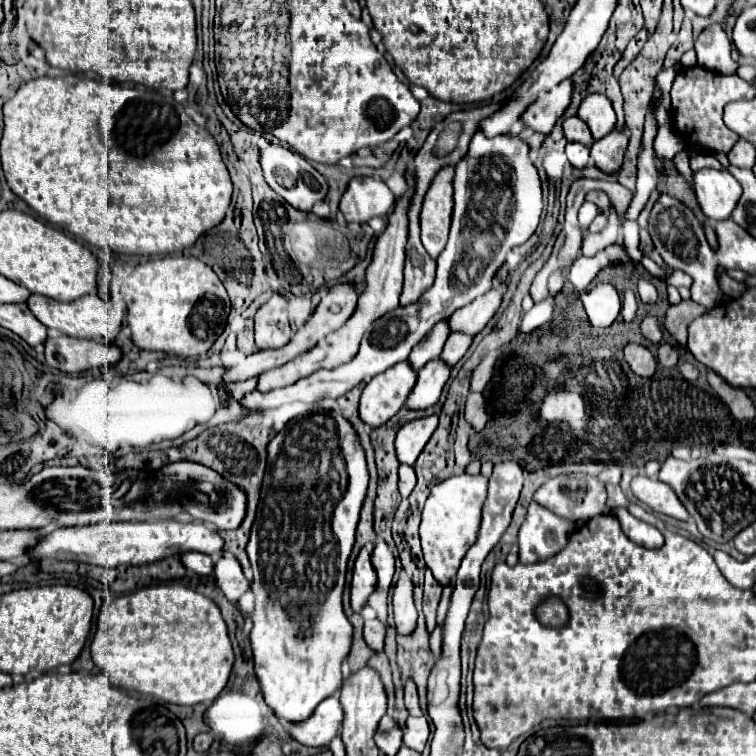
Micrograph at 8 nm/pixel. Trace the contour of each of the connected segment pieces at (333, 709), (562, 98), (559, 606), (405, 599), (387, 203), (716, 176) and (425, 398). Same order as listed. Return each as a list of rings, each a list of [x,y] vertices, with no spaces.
[[[327,697],[319,703],[315,713],[299,723],[289,725],[291,737],[307,747],[329,747],[331,737],[339,733],[343,723],[343,705],[339,705],[337,697]]]
[[[571,81],[559,83],[555,89],[539,95],[521,115],[523,125],[541,135],[549,135],[555,121],[565,113],[571,103]]]
[[[551,597],[537,609],[537,617],[545,625],[563,625],[567,621],[567,607],[557,597]]]
[[[405,575],[399,577],[393,589],[393,613],[397,623],[397,633],[409,635],[417,623],[417,611],[413,605],[413,581]]]
[[[353,177],[341,197],[341,213],[347,221],[369,221],[371,217],[387,215],[395,203],[393,191],[383,179]]]
[[[701,169],[693,173],[695,193],[701,211],[711,221],[729,219],[743,189],[735,177],[725,169]]]
[[[441,359],[429,361],[419,371],[417,383],[405,401],[405,409],[423,411],[423,409],[433,407],[439,401],[441,389],[447,383],[447,379],[449,379],[449,367]]]

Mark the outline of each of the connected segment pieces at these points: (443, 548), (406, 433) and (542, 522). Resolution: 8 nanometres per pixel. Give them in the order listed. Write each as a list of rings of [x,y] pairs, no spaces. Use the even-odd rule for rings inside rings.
[[[467,473],[459,477],[449,477],[431,489],[431,495],[423,509],[419,535],[425,563],[431,569],[433,577],[443,587],[451,585],[463,555],[477,539],[481,523],[481,505],[485,501],[485,495],[487,495],[487,479],[481,475],[467,475]]]
[[[437,415],[405,423],[395,437],[395,451],[397,451],[399,463],[415,465],[419,453],[423,451],[425,443],[433,435],[435,427],[437,427]]]
[[[531,501],[527,519],[519,529],[519,561],[537,563],[559,553],[573,533],[577,521],[569,521]]]

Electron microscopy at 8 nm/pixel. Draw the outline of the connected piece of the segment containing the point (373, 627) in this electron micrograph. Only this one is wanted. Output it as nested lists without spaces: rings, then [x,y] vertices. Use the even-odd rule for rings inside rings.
[[[371,619],[365,621],[363,627],[363,635],[365,635],[365,643],[373,649],[373,651],[383,651],[383,639],[385,639],[385,625],[379,619]]]

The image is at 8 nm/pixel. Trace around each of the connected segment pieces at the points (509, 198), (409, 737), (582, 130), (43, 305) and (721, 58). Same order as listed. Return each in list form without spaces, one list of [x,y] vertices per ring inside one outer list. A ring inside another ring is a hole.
[[[475,133],[467,155],[455,165],[455,209],[445,251],[437,257],[435,283],[419,297],[417,303],[397,307],[385,313],[361,339],[359,353],[345,365],[335,369],[319,369],[313,375],[293,383],[291,387],[275,389],[271,393],[253,391],[245,395],[247,409],[277,409],[285,403],[301,401],[315,407],[327,407],[361,381],[383,373],[391,365],[405,361],[411,349],[433,329],[435,323],[447,319],[455,309],[471,303],[491,289],[499,265],[505,263],[507,253],[515,245],[523,245],[537,229],[541,217],[541,181],[535,165],[529,159],[529,147],[523,141],[511,141],[509,135],[487,139]]]
[[[409,717],[407,719],[407,729],[403,735],[403,743],[409,749],[415,749],[417,753],[423,753],[425,745],[429,739],[429,723],[425,717]]]
[[[577,115],[575,117],[567,117],[563,121],[563,133],[565,133],[567,141],[579,141],[579,143],[583,143],[587,147],[591,147],[593,141],[595,141],[587,123],[581,121]]]
[[[91,293],[91,295],[71,301],[71,303],[61,303],[51,297],[45,297],[45,295],[31,295],[27,305],[45,327],[57,329],[69,337],[79,337],[79,339],[103,337],[107,343],[113,343],[123,325],[123,319],[125,319],[125,307],[115,307],[115,305],[107,303],[105,299],[101,299],[97,293]]]
[[[713,23],[701,31],[695,39],[695,51],[699,65],[709,71],[723,75],[733,75],[737,71],[737,63],[731,59],[731,39],[719,23]]]

